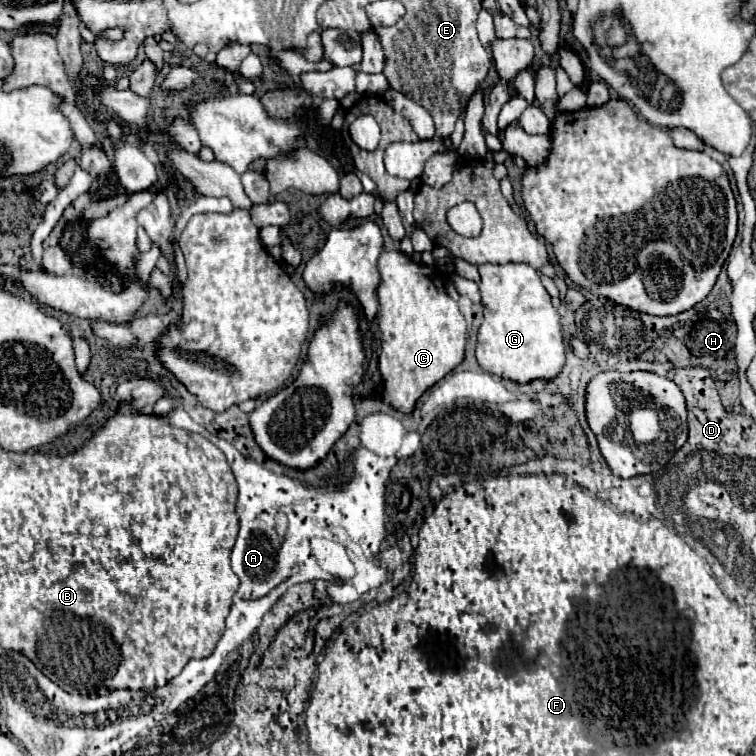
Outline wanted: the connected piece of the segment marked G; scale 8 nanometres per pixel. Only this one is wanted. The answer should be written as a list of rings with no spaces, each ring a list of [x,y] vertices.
[[[482,264],[478,266],[480,272],[480,292],[484,292],[484,322],[478,332],[476,344],[476,360],[482,370],[496,374],[500,378],[508,378],[514,382],[530,382],[536,378],[554,378],[564,364],[564,338],[560,316],[550,302],[548,292],[540,284],[538,272],[528,264]]]

